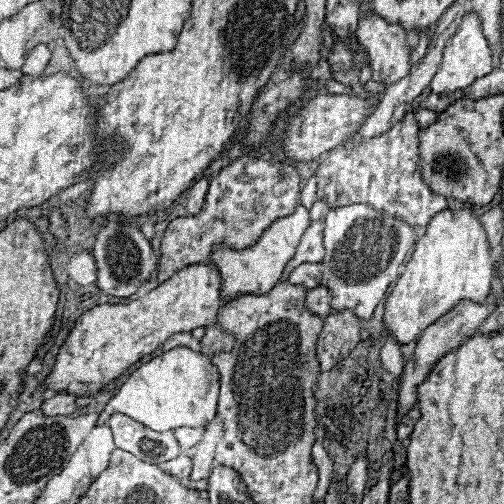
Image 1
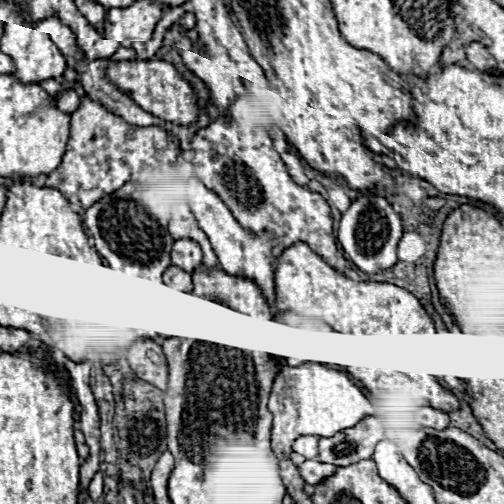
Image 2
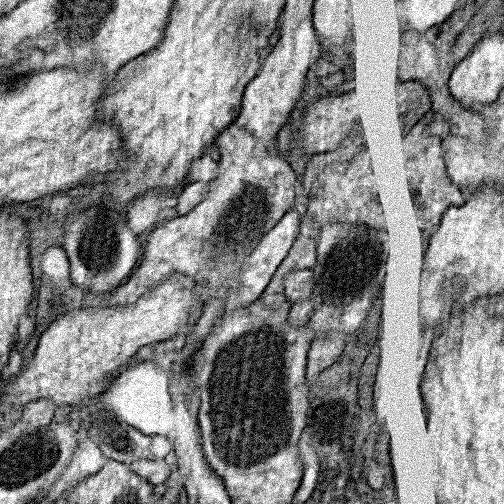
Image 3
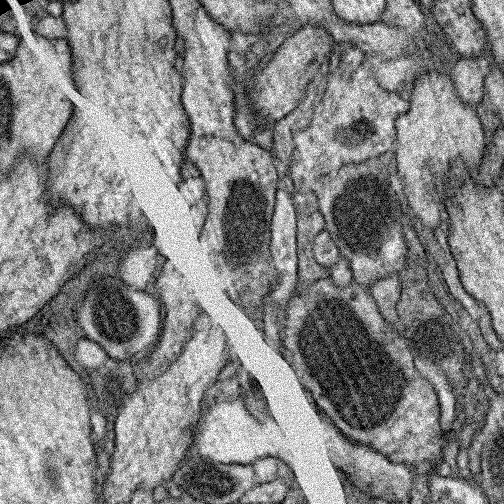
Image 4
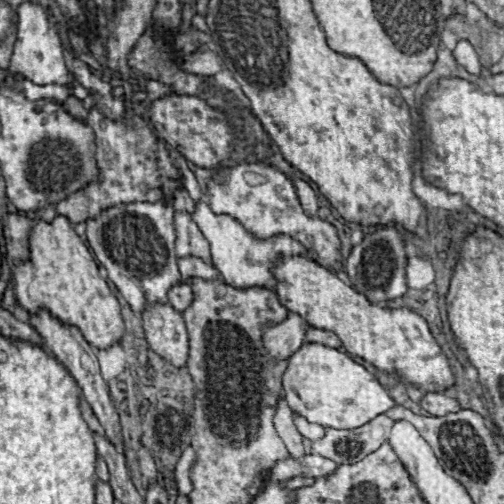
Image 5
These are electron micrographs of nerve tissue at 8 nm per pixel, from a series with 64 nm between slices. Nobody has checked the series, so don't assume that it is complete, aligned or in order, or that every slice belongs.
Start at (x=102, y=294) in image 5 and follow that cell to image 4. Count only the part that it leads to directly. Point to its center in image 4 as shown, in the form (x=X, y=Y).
(x=438, y=129)

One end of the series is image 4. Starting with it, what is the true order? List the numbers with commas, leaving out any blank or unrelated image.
4, 3, 2, 1, 5

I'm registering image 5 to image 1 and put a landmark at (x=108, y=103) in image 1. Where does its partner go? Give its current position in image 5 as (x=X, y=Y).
(x=395, y=103)

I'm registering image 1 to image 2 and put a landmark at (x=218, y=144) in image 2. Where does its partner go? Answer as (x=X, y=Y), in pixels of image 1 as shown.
(x=276, y=176)

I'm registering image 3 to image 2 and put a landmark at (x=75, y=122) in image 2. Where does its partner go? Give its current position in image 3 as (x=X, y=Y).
(x=435, y=141)

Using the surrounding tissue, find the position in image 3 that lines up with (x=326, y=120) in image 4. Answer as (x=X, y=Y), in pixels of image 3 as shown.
(x=358, y=176)

